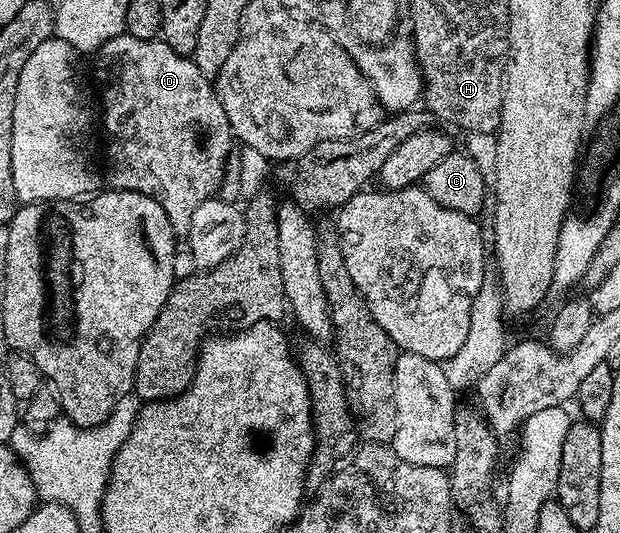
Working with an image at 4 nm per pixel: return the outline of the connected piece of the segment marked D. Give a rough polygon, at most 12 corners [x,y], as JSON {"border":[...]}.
{"border":[[160,38],[96,52],[108,186],[174,228],[235,147],[210,76]]}

